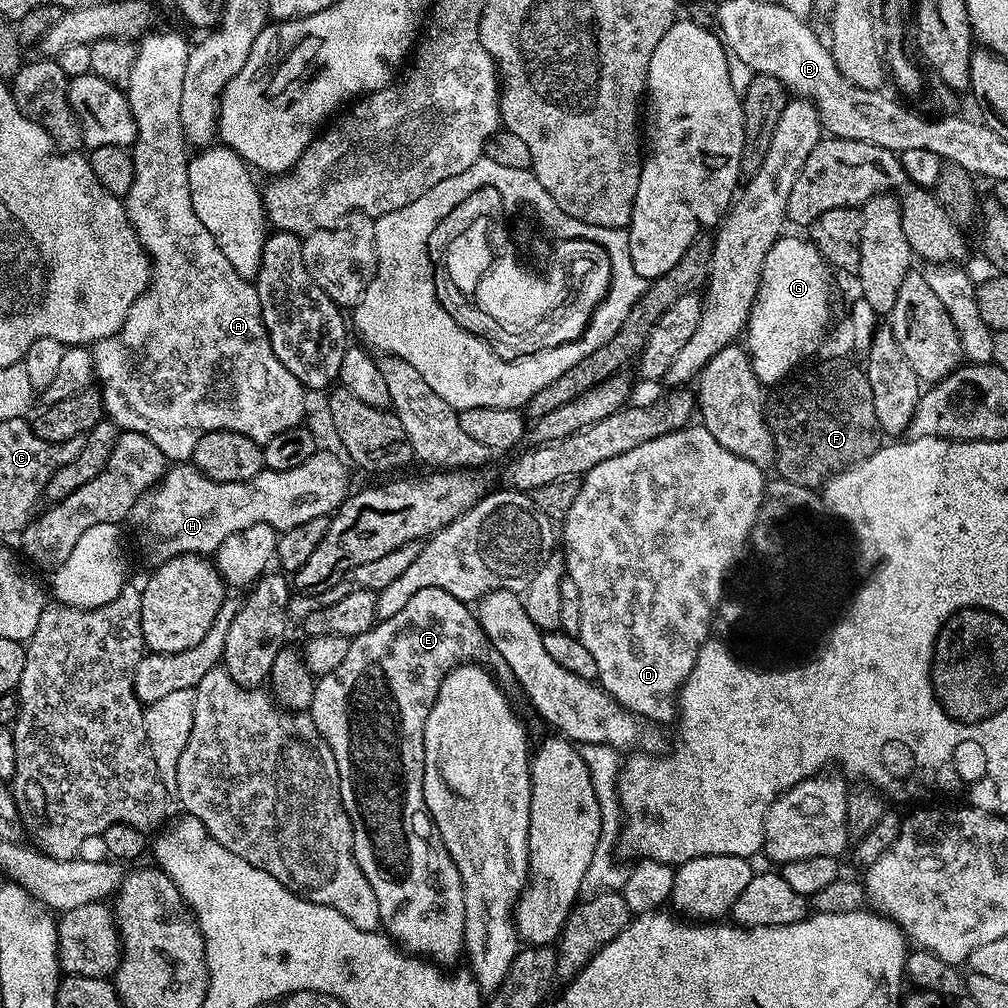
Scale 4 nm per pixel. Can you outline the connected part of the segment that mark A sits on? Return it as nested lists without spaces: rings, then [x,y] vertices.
[[[168,30],[151,32],[139,37],[136,44],[134,70],[130,72],[130,78],[126,85],[126,95],[136,123],[136,140],[130,145],[134,162],[134,186],[130,186],[128,195],[123,197],[122,203],[128,215],[128,221],[132,224],[132,229],[138,234],[144,249],[148,251],[148,259],[152,262],[152,278],[148,282],[147,290],[137,296],[130,306],[121,328],[110,338],[97,340],[95,344],[91,345],[90,351],[94,358],[94,370],[96,371],[94,380],[98,385],[100,397],[104,400],[107,419],[112,420],[120,430],[137,432],[150,438],[150,442],[154,442],[154,446],[158,446],[158,450],[162,450],[162,454],[169,461],[188,462],[191,461],[194,446],[198,446],[198,438],[202,438],[202,434],[210,434],[214,430],[230,430],[234,434],[246,434],[246,438],[263,446],[270,438],[274,438],[274,434],[282,434],[282,430],[297,427],[303,421],[300,419],[304,416],[306,389],[303,384],[298,382],[298,378],[294,378],[294,374],[290,374],[290,370],[286,370],[286,366],[282,366],[282,362],[278,362],[278,354],[274,354],[274,346],[270,346],[270,338],[266,334],[266,326],[262,322],[262,310],[258,306],[255,283],[251,280],[243,280],[238,274],[238,270],[234,270],[234,266],[230,266],[229,260],[222,255],[222,250],[218,250],[214,238],[210,238],[210,230],[206,230],[206,226],[202,226],[198,214],[194,214],[194,202],[190,202],[190,178],[188,177],[190,152],[181,124],[183,75],[186,74],[190,44],[176,32]]]

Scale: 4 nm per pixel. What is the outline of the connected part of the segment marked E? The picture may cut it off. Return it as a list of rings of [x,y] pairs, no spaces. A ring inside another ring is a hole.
[[[441,588],[418,590],[418,594],[414,594],[414,598],[410,598],[410,602],[406,602],[406,606],[402,606],[402,610],[394,614],[394,618],[381,620],[373,624],[369,632],[351,637],[345,660],[336,669],[330,670],[330,674],[317,679],[314,702],[310,709],[314,726],[318,726],[322,738],[326,738],[330,750],[334,750],[334,762],[338,762],[342,802],[354,830],[354,858],[358,866],[362,866],[362,874],[366,874],[366,882],[370,882],[374,890],[374,898],[378,898],[380,928],[405,952],[427,958],[437,966],[452,966],[448,964],[454,963],[459,956],[461,959],[464,952],[464,891],[458,866],[454,866],[450,854],[444,849],[442,838],[436,833],[436,824],[424,801],[424,727],[446,674],[465,662],[479,661],[484,648],[486,649],[486,637],[480,628],[480,621],[465,601],[454,598],[454,594],[446,594],[446,590]]]

